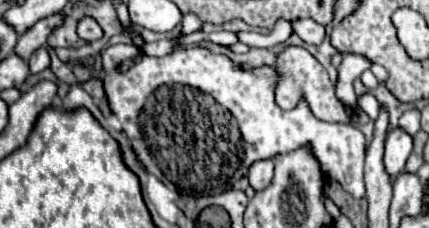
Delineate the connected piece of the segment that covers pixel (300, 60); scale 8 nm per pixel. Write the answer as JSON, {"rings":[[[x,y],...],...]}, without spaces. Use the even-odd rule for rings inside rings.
{"rings":[[[286,47],[284,51],[278,53],[276,57],[276,73],[278,77],[282,77],[282,81],[278,81],[276,85],[276,105],[280,109],[294,109],[298,105],[298,101],[306,101],[310,111],[314,113],[314,117],[322,119],[322,121],[338,121],[338,123],[350,123],[352,117],[352,109],[346,107],[336,95],[334,95],[334,83],[328,79],[326,69],[322,67],[322,63],[310,55],[304,47]]]}

